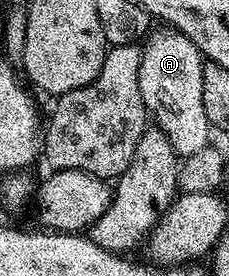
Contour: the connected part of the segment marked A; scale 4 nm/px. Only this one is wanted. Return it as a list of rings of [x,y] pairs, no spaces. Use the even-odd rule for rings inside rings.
[[[158,29],[145,40],[142,47],[140,77],[140,97],[149,118],[156,122],[157,130],[168,137],[174,152],[179,157],[200,153],[211,142],[212,128],[208,113],[204,113],[204,57],[184,37],[184,33],[173,29]]]

